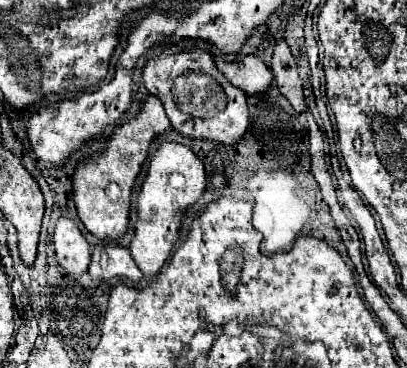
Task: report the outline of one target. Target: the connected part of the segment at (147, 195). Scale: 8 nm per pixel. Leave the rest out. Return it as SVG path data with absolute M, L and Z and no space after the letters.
M162 143L162 147L154 153L148 169L148 177L138 193L138 219L136 219L136 233L130 245L132 259L136 267L144 275L158 275L162 265L166 263L172 247L180 239L180 221L176 221L182 211L188 211L196 205L206 189L206 171L204 163L180 143Z

